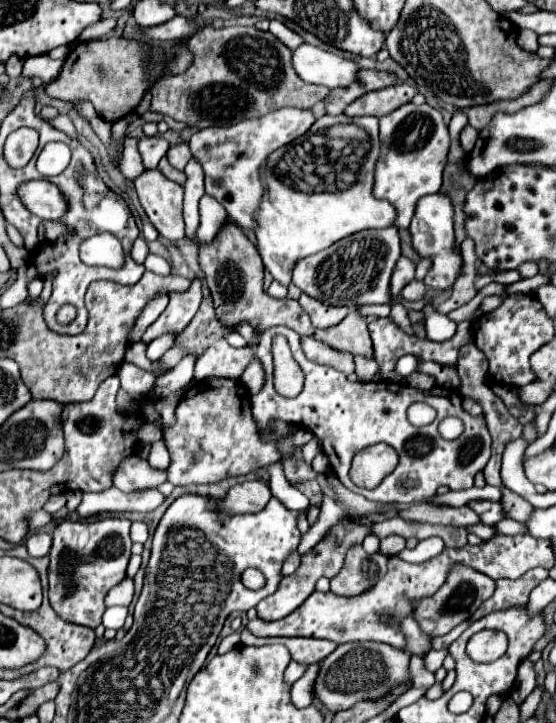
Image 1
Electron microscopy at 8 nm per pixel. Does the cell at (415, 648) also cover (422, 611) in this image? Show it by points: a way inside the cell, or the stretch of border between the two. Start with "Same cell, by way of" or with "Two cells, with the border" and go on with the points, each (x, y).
Two cells, with the border (412, 616), (413, 620), (418, 624), (418, 627), (421, 628), (421, 630), (430, 639)

